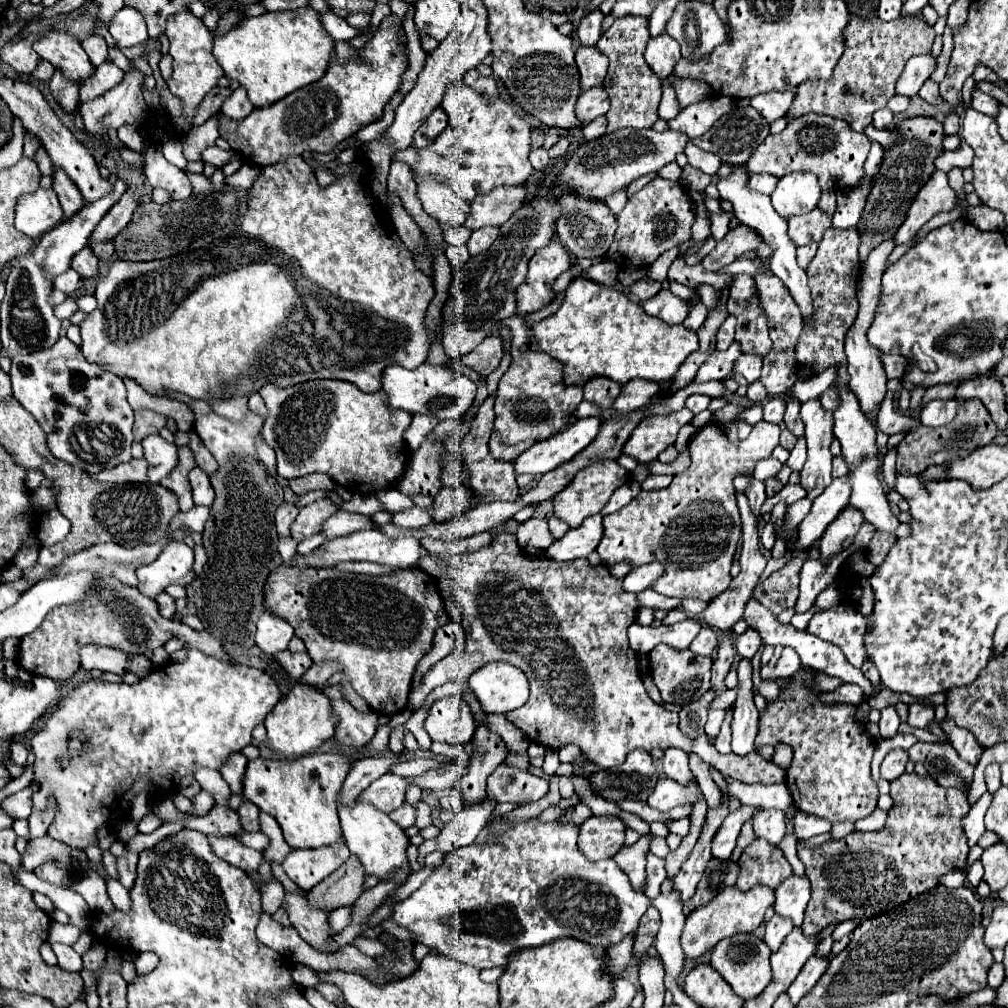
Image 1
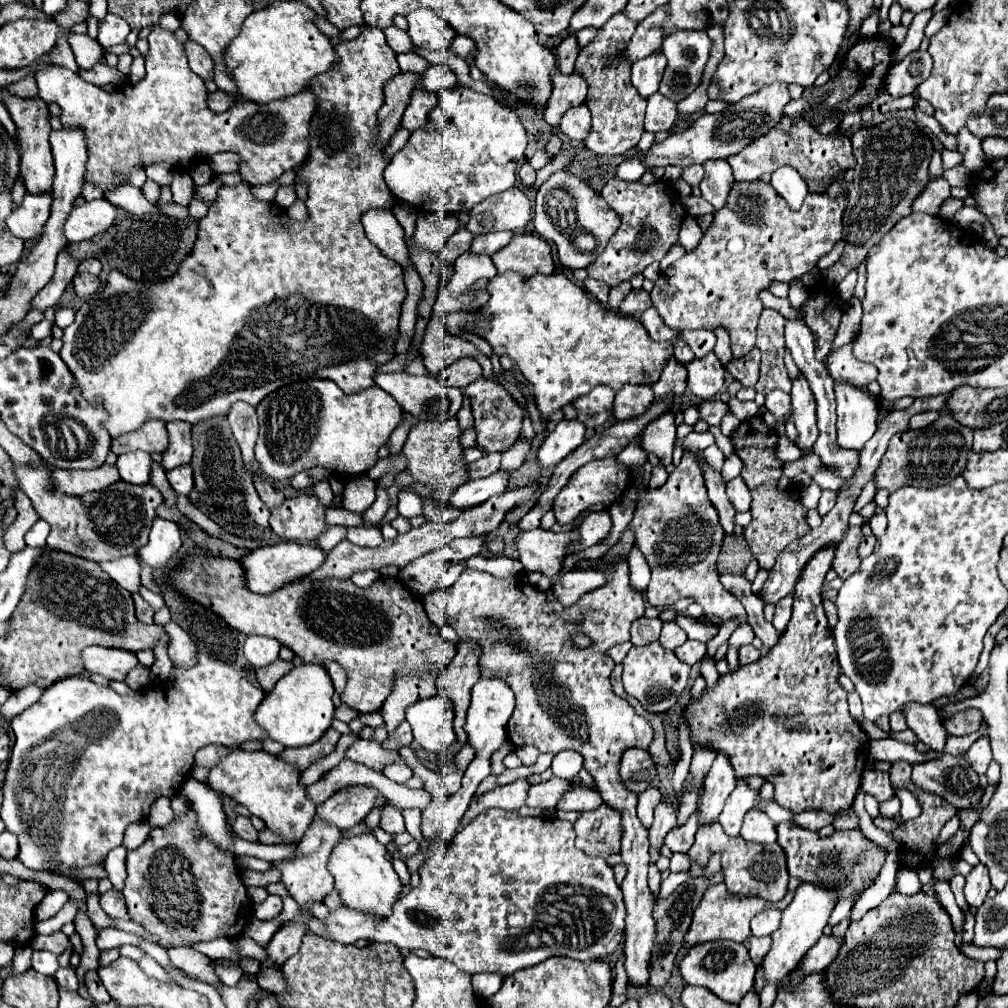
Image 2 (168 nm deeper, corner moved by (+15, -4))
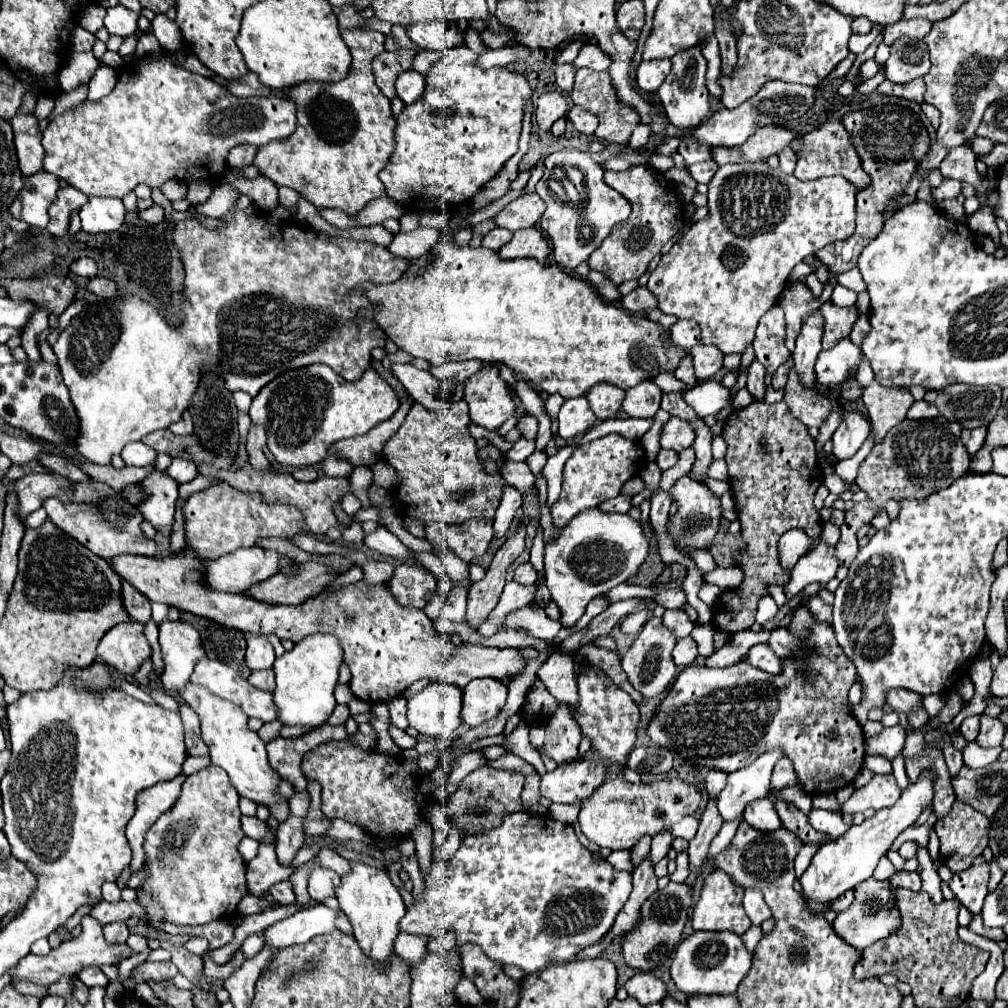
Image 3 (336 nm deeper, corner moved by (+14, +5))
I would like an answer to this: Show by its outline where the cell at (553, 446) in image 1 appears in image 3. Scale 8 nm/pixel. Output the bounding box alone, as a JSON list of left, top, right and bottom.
[557,397,597,441]

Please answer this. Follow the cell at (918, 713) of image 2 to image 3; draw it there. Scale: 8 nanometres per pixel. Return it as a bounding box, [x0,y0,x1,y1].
[887,689,923,715]

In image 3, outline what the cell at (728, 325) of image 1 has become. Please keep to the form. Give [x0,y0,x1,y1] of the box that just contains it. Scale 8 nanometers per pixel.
[671,319,701,349]

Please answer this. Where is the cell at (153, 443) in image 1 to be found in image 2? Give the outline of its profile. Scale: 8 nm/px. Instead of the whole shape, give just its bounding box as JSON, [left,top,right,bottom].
[116,452,150,484]

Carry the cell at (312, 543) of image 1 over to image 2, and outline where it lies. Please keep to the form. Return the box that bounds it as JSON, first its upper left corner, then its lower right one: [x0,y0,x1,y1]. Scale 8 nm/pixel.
[316,526,346,552]

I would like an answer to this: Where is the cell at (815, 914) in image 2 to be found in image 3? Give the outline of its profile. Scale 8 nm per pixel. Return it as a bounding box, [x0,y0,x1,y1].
[801,773,933,913]

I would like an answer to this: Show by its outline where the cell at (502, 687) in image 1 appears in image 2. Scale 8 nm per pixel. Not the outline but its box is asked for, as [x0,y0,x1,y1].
[438,678,514,850]

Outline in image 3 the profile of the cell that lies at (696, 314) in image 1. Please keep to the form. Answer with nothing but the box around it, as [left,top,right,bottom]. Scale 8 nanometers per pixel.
[677,353,697,387]

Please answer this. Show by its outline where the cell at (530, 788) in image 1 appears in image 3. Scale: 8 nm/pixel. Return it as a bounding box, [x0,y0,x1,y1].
[541,759,605,803]

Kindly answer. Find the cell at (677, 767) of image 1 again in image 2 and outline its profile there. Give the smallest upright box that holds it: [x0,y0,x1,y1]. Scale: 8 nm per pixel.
[648,804,676,864]

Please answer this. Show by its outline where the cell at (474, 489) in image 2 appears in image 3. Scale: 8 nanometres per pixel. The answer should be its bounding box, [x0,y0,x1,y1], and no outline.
[505,439,535,461]

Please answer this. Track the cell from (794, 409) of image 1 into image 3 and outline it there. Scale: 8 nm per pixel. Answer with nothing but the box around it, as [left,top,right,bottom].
[773,361,793,389]

